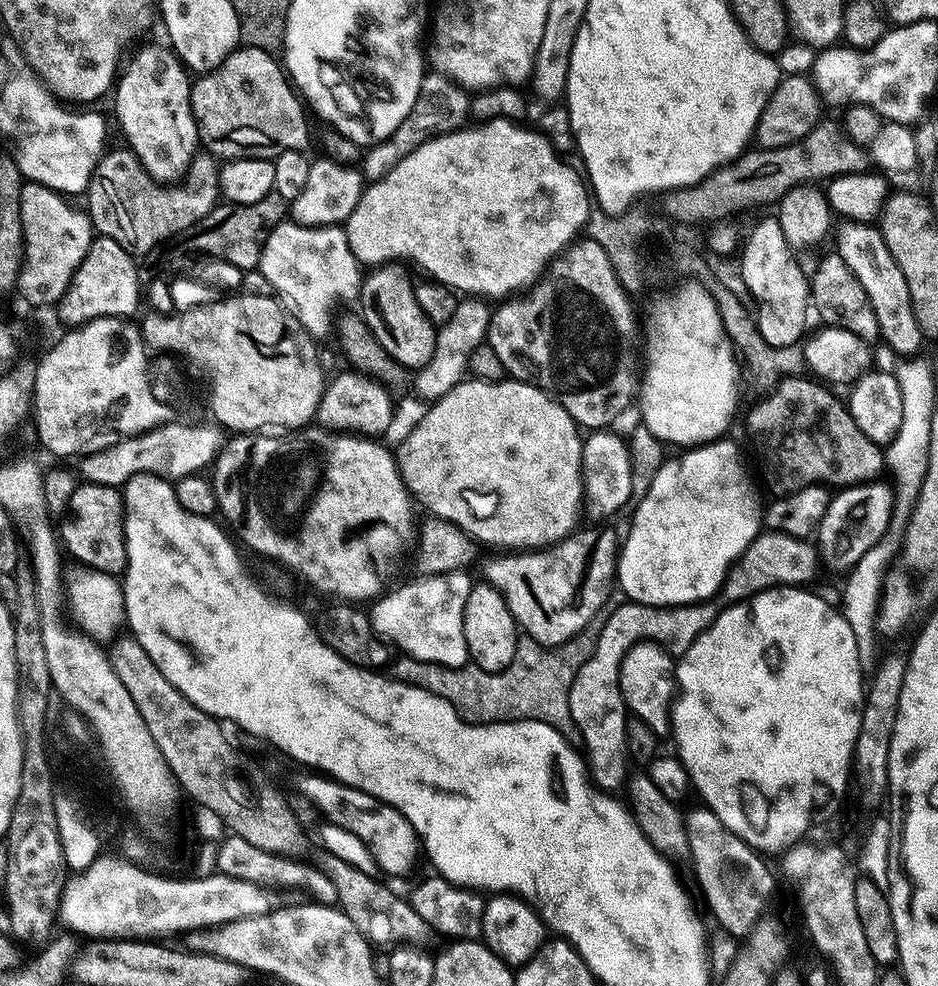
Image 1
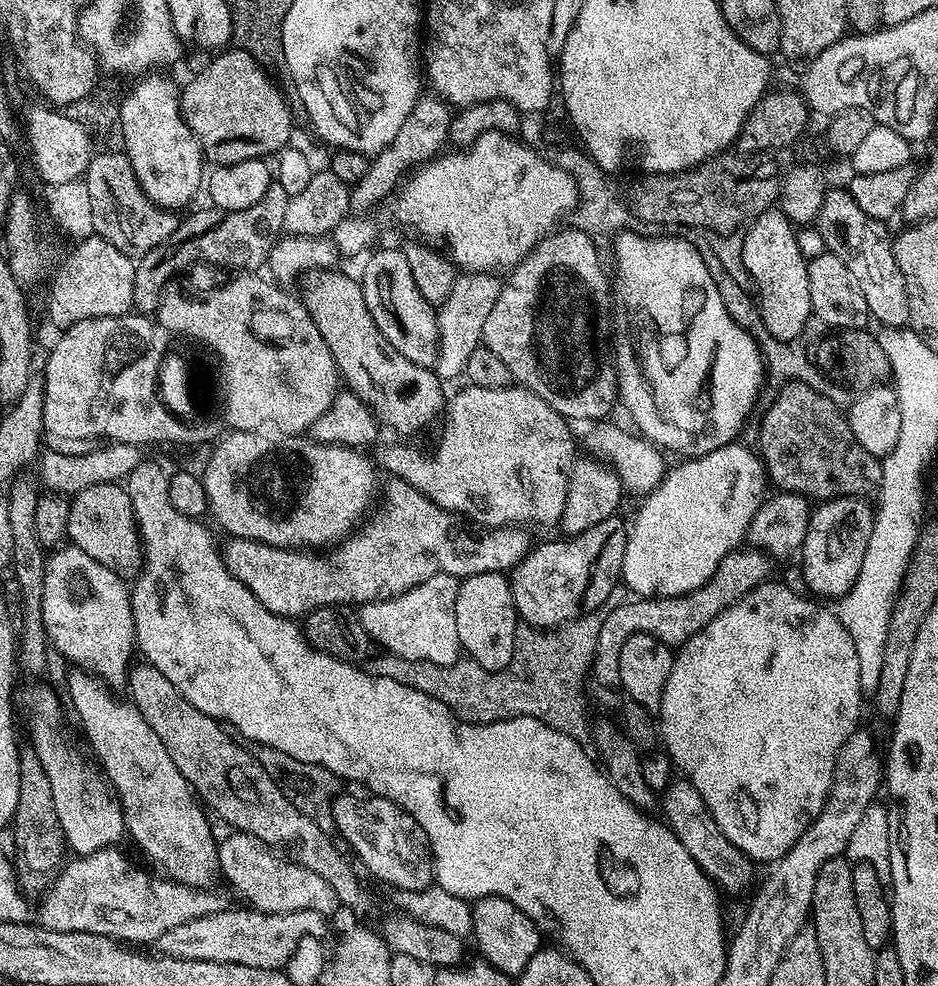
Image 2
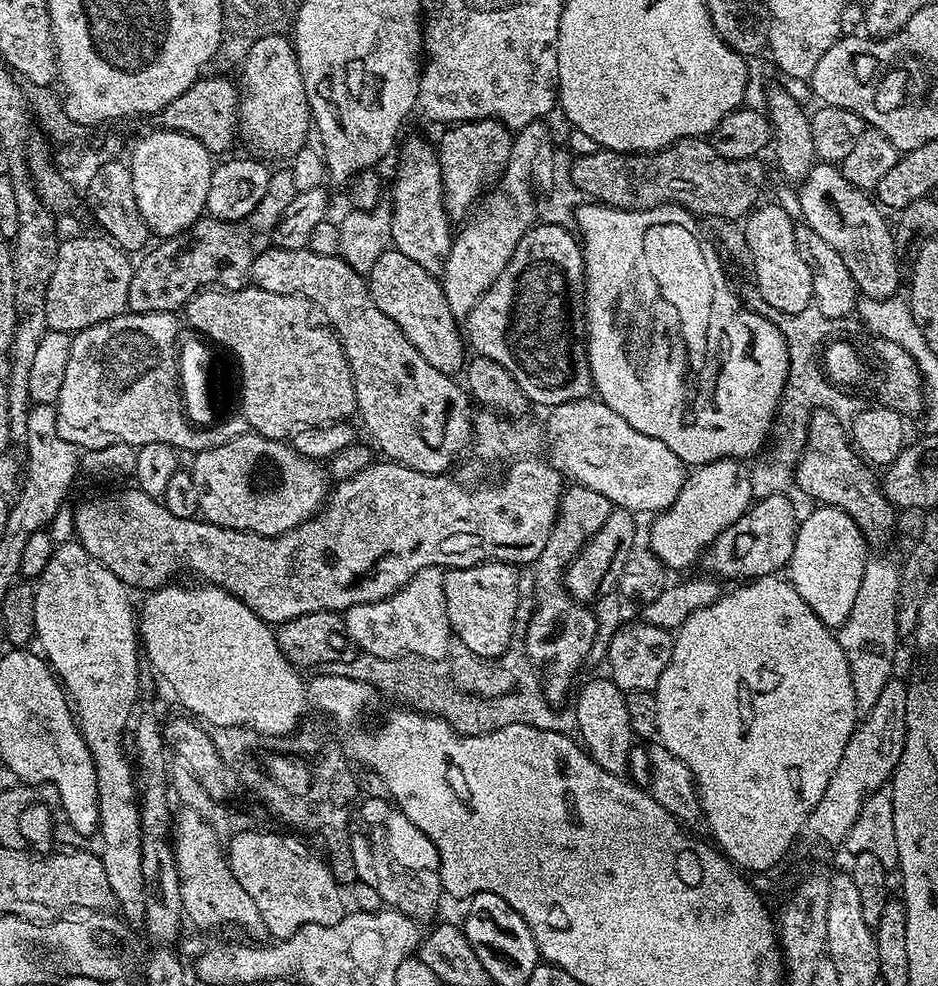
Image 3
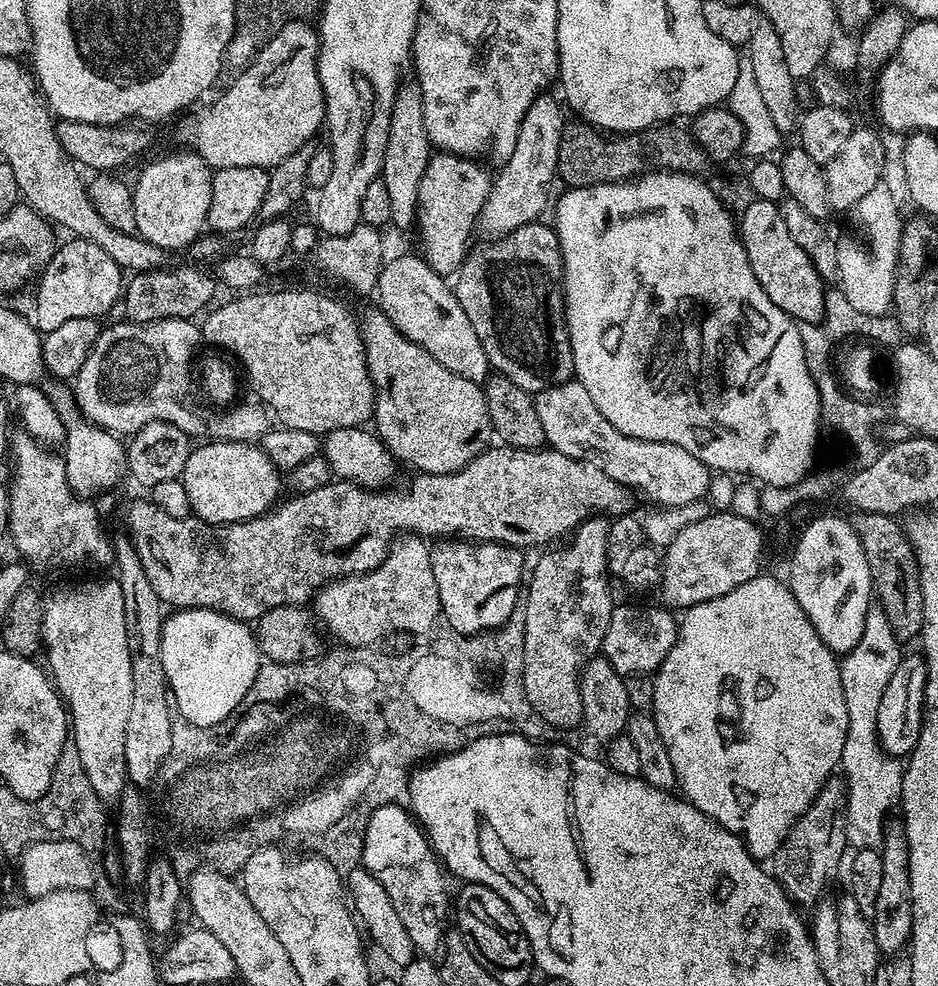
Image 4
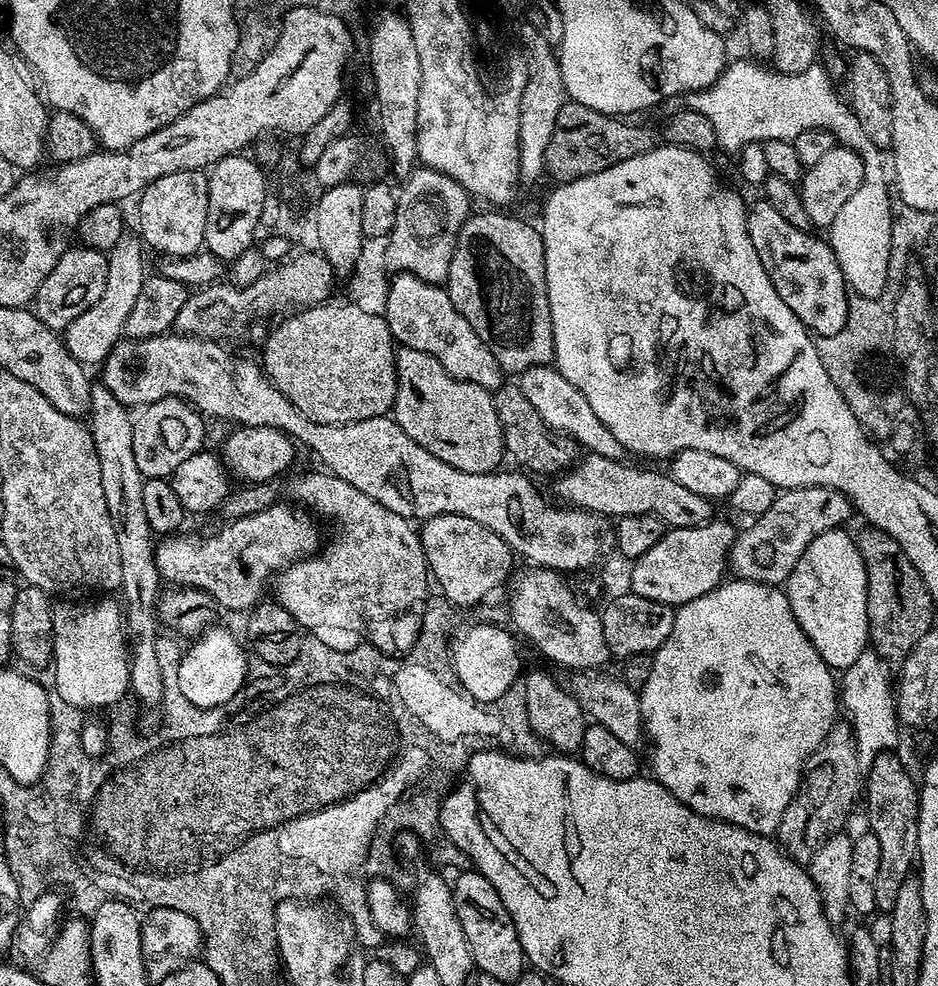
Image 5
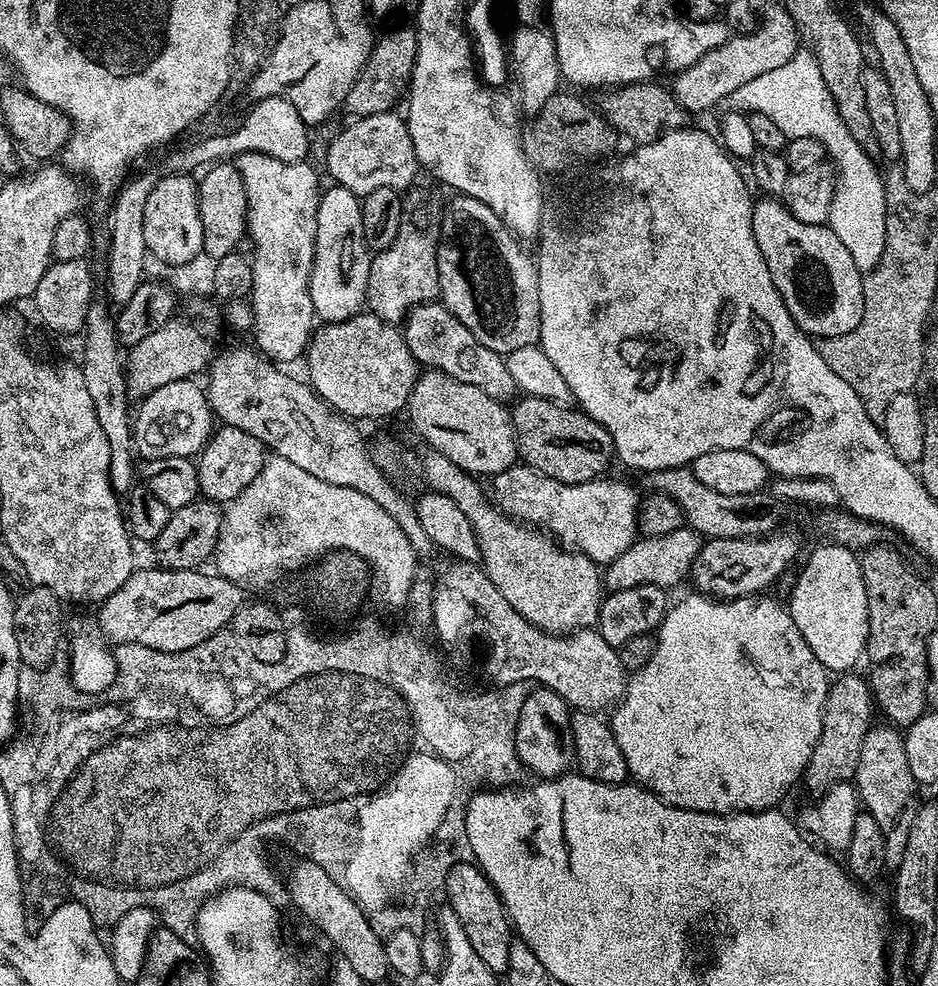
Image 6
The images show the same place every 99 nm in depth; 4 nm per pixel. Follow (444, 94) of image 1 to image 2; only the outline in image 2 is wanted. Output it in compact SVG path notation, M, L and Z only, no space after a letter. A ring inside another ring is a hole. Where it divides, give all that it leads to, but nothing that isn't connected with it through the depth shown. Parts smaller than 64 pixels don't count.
M435 94L421 95L414 110L410 110L406 122L402 122L402 130L398 130L394 142L390 142L390 146L386 146L377 156L369 159L365 177L351 189L351 211L356 214L367 213L367 208L382 203L388 195L389 199L399 189L406 174L433 159L449 143L448 135L453 115L453 109L448 101L441 100Z

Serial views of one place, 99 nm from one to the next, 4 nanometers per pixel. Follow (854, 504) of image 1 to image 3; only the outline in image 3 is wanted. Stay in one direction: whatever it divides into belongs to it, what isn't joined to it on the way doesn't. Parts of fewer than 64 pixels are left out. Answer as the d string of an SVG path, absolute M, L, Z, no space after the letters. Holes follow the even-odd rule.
M816 506L810 518L798 524L794 554L786 569L786 576L798 590L802 602L822 618L827 628L836 630L850 618L858 586L862 586L862 574L870 559L869 545L858 530L854 518L837 508Z

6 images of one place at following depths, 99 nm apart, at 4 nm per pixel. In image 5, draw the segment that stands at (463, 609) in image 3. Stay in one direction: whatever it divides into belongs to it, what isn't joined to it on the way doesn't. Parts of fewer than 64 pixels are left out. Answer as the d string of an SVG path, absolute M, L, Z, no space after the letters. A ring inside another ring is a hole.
M454 513L438 514L424 520L418 531L431 579L457 609L486 599L504 579L507 581L513 575L514 553L510 545L471 518Z

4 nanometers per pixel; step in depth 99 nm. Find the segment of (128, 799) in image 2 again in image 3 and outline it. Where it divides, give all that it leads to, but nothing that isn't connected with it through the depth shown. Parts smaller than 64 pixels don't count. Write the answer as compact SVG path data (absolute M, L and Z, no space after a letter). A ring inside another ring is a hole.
M182 812L184 813L181 816L179 813L174 820L174 847L185 917L189 921L193 920L200 928L241 924L252 932L261 931L258 906L254 906L250 894L246 894L246 890L242 890L242 885L238 883L238 878L234 878L222 841L199 812Z

